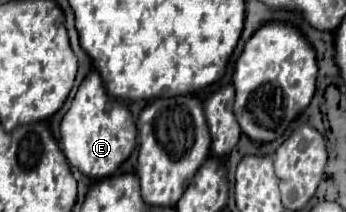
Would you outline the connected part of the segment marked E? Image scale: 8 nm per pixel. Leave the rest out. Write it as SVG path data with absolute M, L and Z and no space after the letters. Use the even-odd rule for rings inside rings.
M90 71L62 119L60 135L62 151L72 167L76 167L90 179L106 179L114 175L116 169L132 155L138 131L134 121L130 121L128 107L122 101L106 95L100 75L96 71Z

